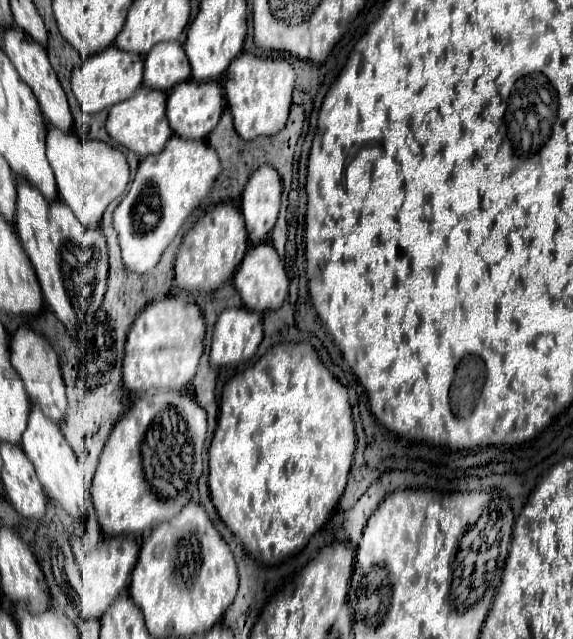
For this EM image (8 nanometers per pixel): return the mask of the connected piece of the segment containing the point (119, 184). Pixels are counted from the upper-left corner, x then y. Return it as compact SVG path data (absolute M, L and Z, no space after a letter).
M55 127L47 131L47 159L55 173L59 199L73 209L75 217L85 229L97 227L107 205L125 193L129 183L129 165L121 151L103 141L83 143L73 133L63 133Z

